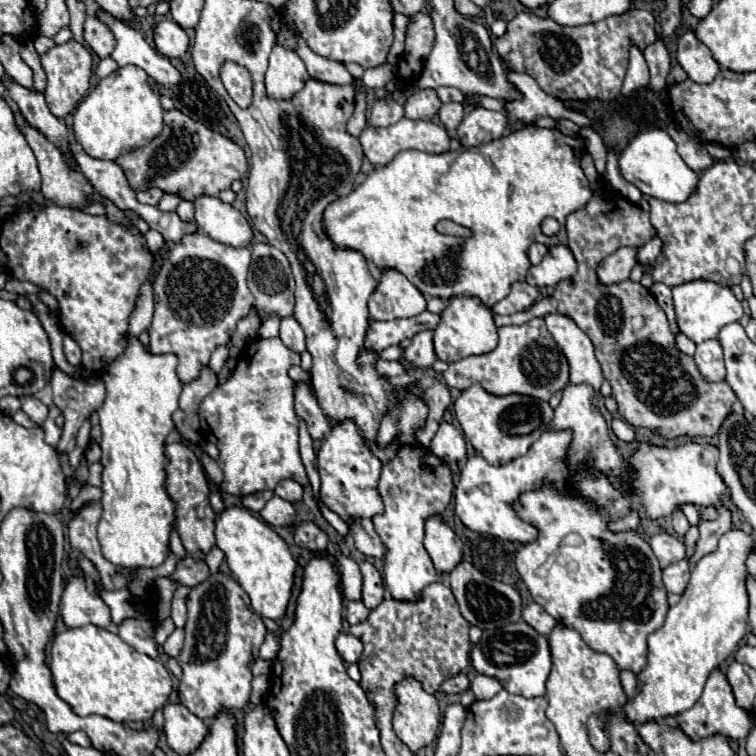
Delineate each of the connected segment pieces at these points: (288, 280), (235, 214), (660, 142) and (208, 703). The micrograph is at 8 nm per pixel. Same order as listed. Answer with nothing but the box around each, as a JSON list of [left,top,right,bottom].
[[247,243,295,321],[193,195,251,247],[619,129,697,203],[177,571,267,721]]

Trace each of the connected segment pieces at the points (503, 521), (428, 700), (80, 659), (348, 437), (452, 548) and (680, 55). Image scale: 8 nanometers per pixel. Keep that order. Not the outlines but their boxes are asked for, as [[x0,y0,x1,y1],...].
[[455,431,569,543],[393,679,441,753],[49,625,173,723],[317,421,383,521],[425,517,463,575],[677,31,719,83]]

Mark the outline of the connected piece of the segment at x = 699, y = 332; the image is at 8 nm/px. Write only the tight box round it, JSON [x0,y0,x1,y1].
[673,279,743,343]

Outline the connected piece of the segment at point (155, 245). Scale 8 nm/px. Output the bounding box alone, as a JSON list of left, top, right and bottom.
[145,229,165,254]

